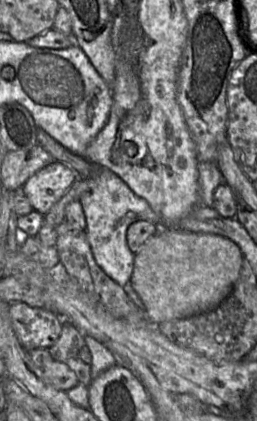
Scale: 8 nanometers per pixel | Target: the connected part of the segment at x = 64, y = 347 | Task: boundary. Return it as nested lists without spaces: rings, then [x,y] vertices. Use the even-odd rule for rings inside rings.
[[[64,321],[61,335],[49,352],[54,360],[68,365],[79,382],[89,386],[92,381],[92,355],[84,336],[74,324]]]

